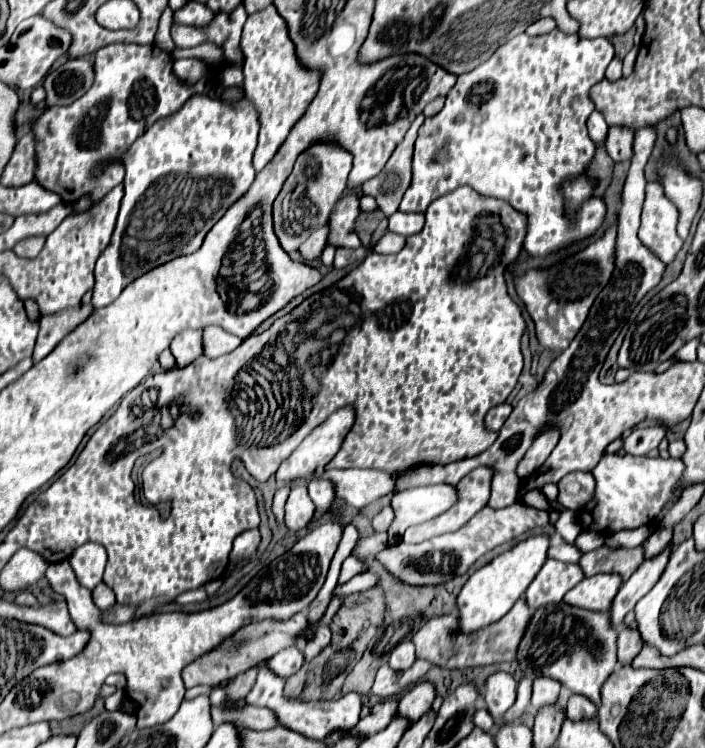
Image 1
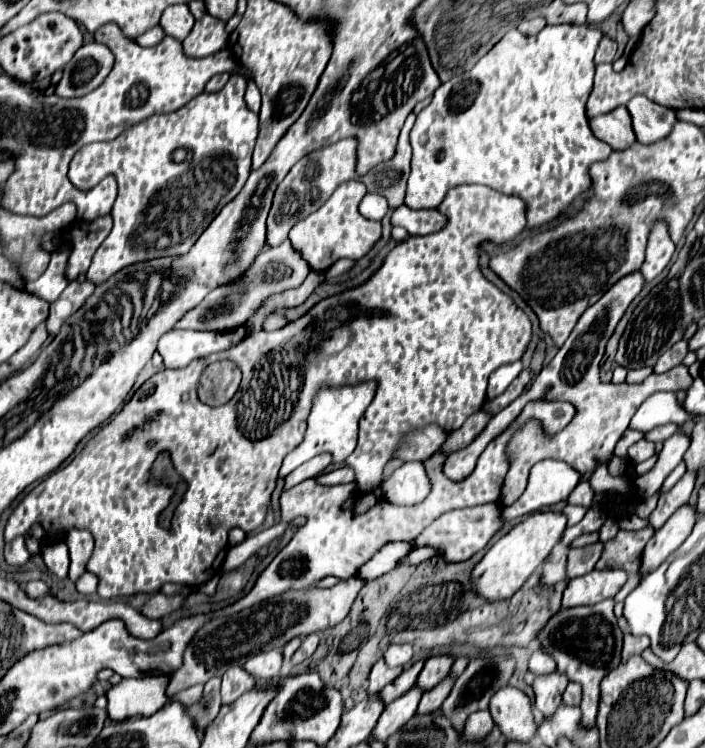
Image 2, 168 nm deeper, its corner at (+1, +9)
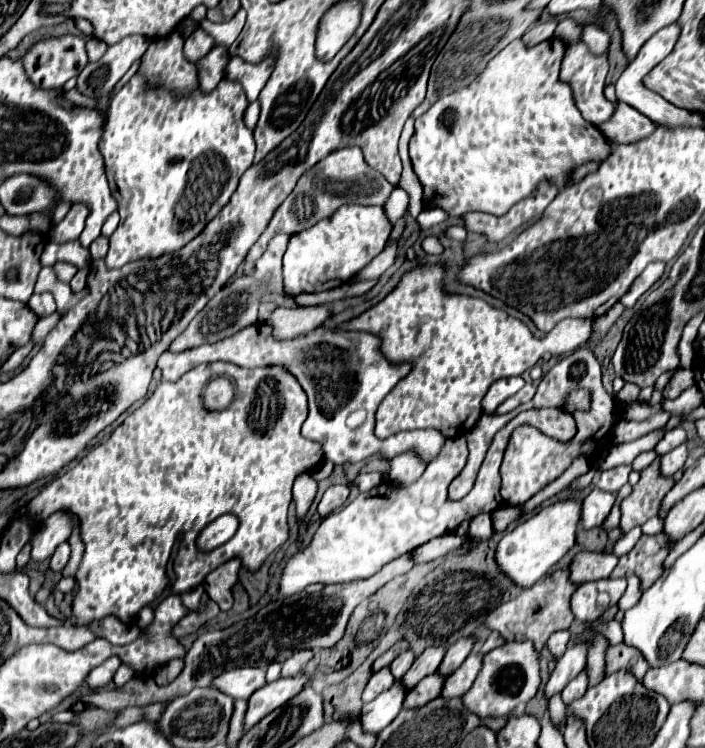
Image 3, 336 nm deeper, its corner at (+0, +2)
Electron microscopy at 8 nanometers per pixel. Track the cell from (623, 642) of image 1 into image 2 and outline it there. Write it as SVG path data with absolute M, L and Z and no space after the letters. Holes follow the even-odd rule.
M625 633L625 637L623 637L623 661L627 661L627 657L631 657L631 655L641 655L641 651L645 647L649 647L647 637L635 637L631 633Z

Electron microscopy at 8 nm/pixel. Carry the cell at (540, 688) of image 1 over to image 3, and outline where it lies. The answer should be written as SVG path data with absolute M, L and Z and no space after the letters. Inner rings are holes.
M560 630L560 632L554 632L550 638L548 638L548 648L554 656L562 656L564 650L566 650L566 644L572 636L572 630Z

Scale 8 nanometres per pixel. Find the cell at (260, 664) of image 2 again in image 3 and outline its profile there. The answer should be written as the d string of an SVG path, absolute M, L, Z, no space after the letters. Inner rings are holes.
M234 668L230 672L222 672L212 680L212 686L232 696L234 700L244 698L248 700L258 688L266 684L266 672L262 668Z

